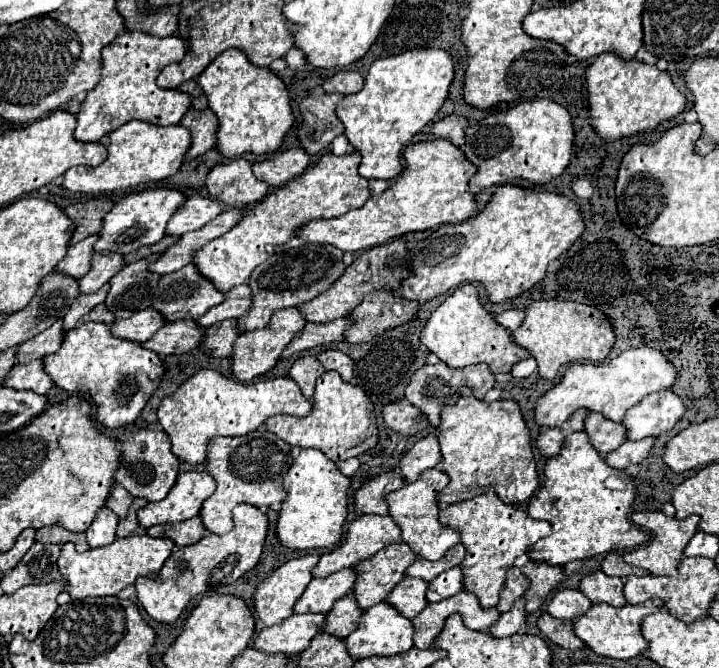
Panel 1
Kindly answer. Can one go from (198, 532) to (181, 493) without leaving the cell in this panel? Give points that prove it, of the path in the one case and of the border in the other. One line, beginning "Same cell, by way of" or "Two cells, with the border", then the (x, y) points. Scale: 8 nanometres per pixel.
Two cells, with the border (146, 530), (153, 527), (153, 525), (180, 523), (181, 521), (187, 521), (187, 519), (192, 519), (193, 517), (199, 515)

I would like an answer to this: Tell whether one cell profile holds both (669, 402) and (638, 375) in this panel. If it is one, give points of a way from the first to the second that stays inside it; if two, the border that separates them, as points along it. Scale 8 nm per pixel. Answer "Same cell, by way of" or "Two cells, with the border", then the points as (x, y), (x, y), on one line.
Two cells, with the border (622, 423), (627, 411), (638, 405), (645, 397), (659, 391), (672, 389)

